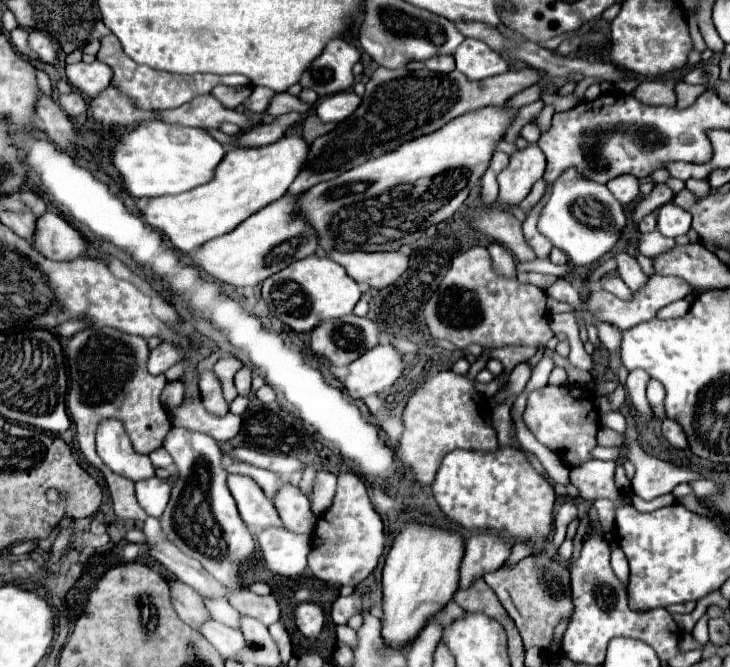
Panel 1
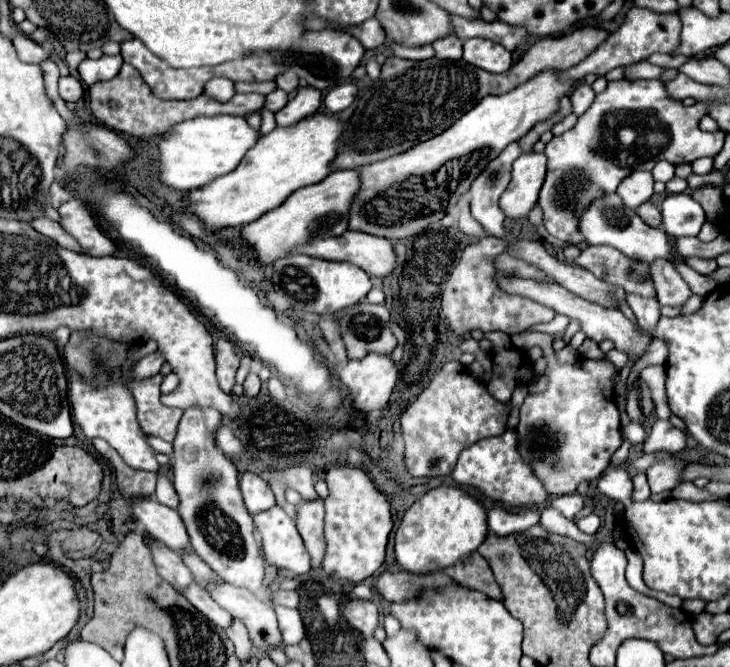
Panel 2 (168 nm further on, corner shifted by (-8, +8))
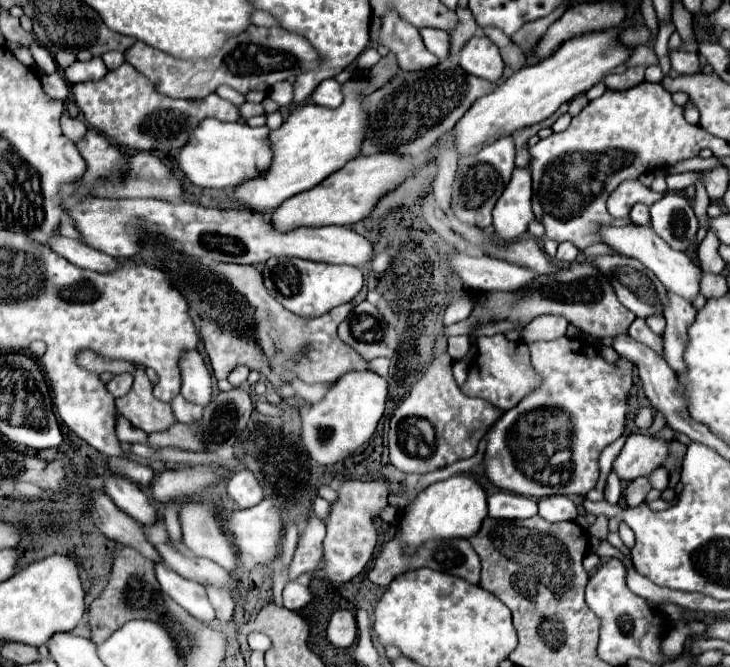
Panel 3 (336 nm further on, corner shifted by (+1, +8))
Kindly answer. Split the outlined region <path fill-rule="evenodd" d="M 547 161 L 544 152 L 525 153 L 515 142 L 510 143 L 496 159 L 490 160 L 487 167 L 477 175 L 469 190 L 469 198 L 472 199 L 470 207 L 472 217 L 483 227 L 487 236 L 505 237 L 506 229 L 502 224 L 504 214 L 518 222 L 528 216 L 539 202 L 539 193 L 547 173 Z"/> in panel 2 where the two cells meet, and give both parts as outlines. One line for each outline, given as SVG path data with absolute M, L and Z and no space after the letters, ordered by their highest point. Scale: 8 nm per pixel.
M517 142L510 143L496 159L490 160L471 185L472 217L483 227L487 236L505 237L506 229L502 224L505 213L499 200L510 184L512 165L522 152Z
M522 152L515 159L510 184L499 200L506 217L519 222L539 202L539 193L547 173L547 161L544 152Z

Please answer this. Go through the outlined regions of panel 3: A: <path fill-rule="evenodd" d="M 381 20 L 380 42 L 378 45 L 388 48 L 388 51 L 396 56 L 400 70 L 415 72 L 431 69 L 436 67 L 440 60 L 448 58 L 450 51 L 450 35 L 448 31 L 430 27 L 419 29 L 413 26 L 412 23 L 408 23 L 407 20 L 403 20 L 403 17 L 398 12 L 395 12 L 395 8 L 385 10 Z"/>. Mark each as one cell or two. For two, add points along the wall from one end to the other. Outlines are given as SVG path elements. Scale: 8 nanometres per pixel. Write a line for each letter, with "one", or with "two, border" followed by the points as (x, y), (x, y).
A: two, border (420, 29), (419, 33), (422, 43), (439, 60)

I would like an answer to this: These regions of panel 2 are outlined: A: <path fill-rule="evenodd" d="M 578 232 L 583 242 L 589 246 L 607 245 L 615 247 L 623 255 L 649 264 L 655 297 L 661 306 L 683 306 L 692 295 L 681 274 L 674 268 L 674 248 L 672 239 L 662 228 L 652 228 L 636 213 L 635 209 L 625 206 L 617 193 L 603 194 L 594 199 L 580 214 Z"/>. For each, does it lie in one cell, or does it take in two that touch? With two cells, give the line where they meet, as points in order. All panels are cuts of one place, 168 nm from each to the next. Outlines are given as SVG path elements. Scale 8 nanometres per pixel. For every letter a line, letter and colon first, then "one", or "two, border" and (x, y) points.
A: two, border (673, 262), (657, 257), (648, 263)

